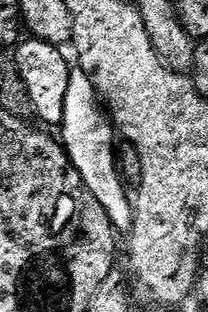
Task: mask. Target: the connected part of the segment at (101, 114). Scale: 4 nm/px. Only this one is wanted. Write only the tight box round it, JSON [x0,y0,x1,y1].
[62,68,133,235]

